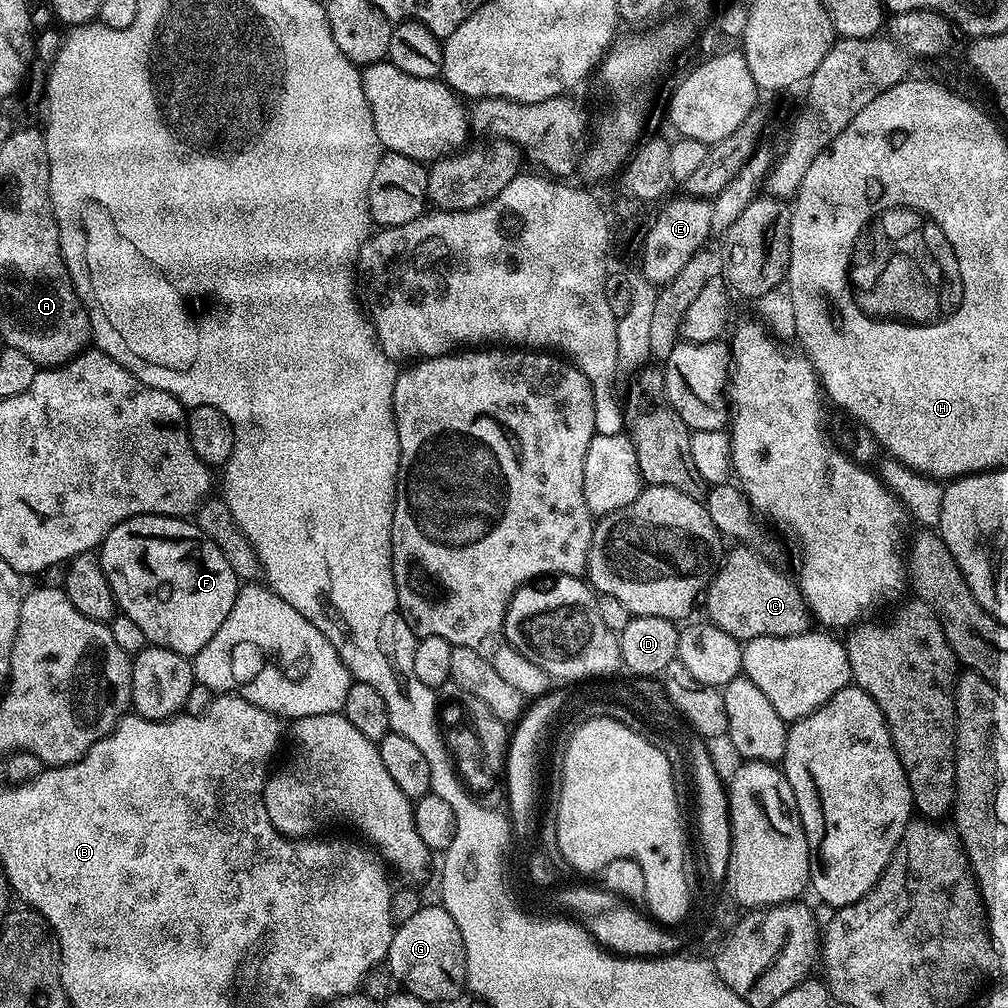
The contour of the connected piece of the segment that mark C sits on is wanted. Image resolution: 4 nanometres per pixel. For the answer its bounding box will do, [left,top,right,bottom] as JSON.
[702,548,810,642]

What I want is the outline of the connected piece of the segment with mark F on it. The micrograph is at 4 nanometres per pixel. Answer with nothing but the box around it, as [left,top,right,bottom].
[98,516,238,657]

